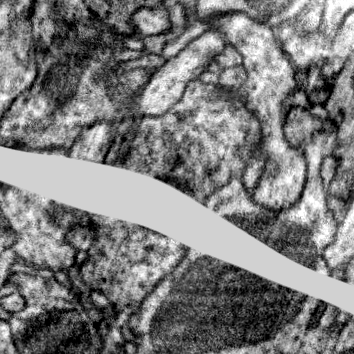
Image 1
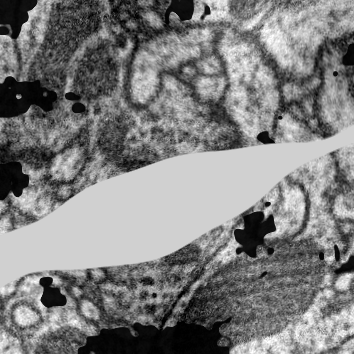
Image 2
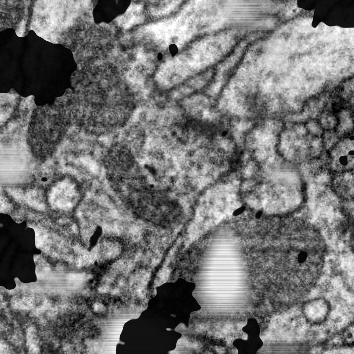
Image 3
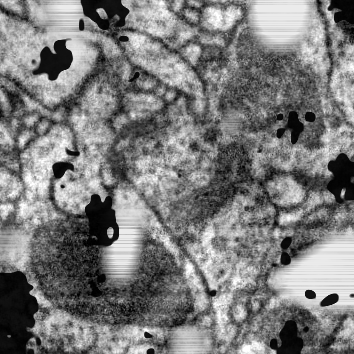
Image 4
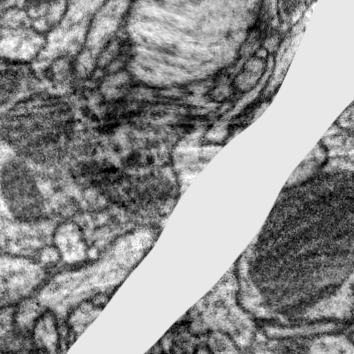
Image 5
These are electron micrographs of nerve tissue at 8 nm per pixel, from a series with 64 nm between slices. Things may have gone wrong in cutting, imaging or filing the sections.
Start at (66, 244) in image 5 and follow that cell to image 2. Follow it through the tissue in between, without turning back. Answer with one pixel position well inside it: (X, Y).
(63, 169)

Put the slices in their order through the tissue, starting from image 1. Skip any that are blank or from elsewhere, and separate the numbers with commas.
1, 2, 4, 3, 5

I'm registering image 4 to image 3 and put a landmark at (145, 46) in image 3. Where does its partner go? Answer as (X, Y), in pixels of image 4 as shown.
(208, 46)

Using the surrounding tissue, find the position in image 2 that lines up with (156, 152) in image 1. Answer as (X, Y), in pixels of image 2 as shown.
(135, 151)

